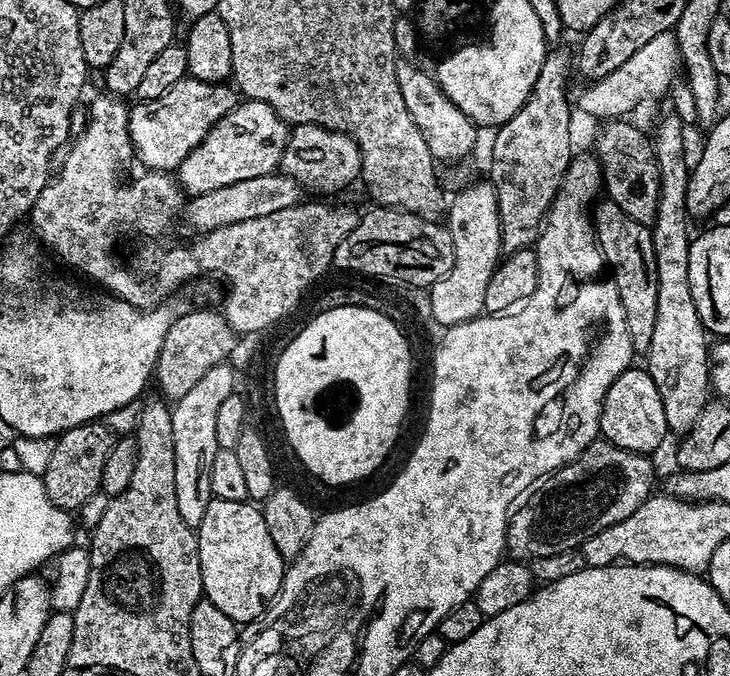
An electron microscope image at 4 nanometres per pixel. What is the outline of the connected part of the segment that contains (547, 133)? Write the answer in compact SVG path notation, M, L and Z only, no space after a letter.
M556 46L549 51L548 56L542 62L542 70L538 70L538 82L534 82L534 90L526 98L526 102L522 106L522 110L518 110L518 114L514 114L514 118L510 118L499 128L495 129L492 140L492 176L490 182L496 191L498 198L498 218L502 226L502 246L505 253L517 252L523 248L531 248L535 245L536 240L540 237L540 229L545 223L550 206L554 202L554 198L560 189L560 183L564 180L564 175L568 173L568 166L574 159L574 151L572 152L572 108L568 105L568 75L574 72L574 56L568 53L563 46Z

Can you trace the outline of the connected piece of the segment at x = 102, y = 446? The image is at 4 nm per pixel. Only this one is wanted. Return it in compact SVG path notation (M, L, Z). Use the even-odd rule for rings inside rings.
M107 423L79 424L55 437L54 454L50 454L50 463L46 465L42 477L46 494L50 494L50 502L54 502L54 506L75 513L76 508L98 496L102 470L106 466L106 458L110 455L114 439L114 433L104 424Z

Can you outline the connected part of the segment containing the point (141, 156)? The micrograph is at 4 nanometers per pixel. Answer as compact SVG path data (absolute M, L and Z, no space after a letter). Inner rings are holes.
M189 75L182 77L176 85L170 86L170 90L166 90L166 94L162 94L162 98L142 100L129 107L128 129L130 130L133 157L137 161L141 160L147 171L175 173L182 158L186 158L186 154L190 154L190 150L194 150L194 146L198 146L198 142L202 142L202 138L206 138L206 134L210 134L213 126L222 118L226 118L226 114L230 110L234 110L237 103L238 92L231 83L211 84Z

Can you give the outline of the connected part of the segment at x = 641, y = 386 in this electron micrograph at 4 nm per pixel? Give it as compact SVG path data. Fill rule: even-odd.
M643 367L627 368L606 390L600 411L600 436L622 450L645 454L655 453L655 448L670 436L666 410L662 410L662 394L658 394L654 378Z

